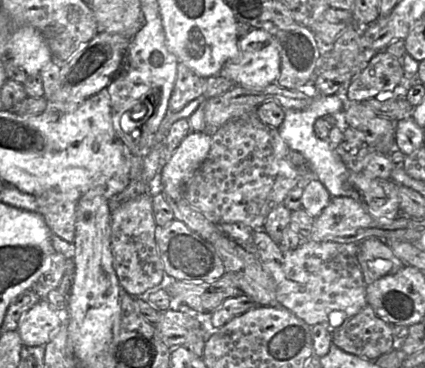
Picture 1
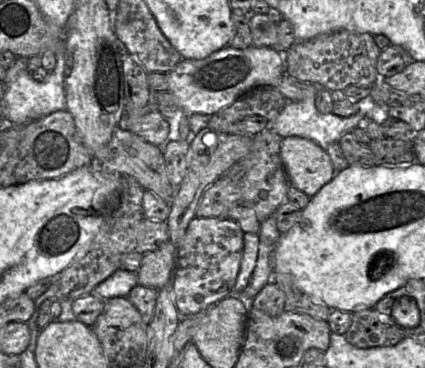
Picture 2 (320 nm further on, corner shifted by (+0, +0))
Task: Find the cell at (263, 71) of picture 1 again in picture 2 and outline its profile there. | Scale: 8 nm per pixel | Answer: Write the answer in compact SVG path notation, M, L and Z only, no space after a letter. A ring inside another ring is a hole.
M251 45L245 49L226 46L208 57L200 60L181 59L176 67L167 73L169 91L175 96L179 106L186 115L195 113L209 117L221 109L231 105L246 92L258 87L276 87L284 74L284 56L273 47L257 47Z

